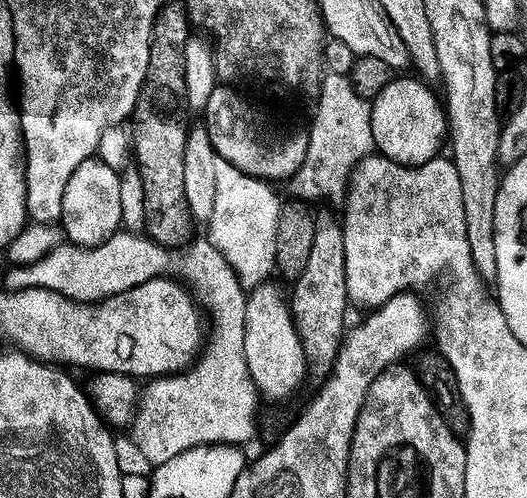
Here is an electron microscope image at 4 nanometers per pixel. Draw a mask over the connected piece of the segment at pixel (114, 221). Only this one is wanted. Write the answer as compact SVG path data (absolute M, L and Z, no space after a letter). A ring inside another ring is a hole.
M98 157L84 160L68 180L64 188L60 225L65 237L75 246L98 246L109 242L122 225L120 212L119 171L108 168Z

